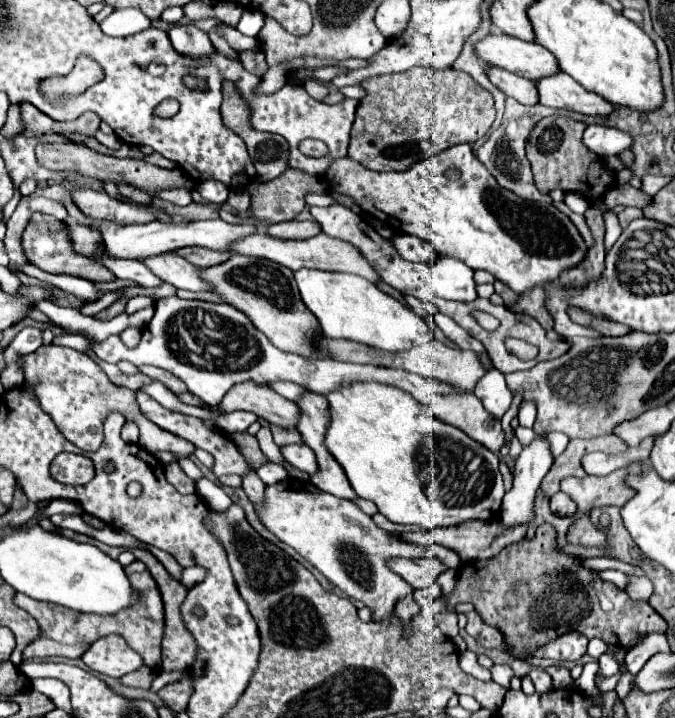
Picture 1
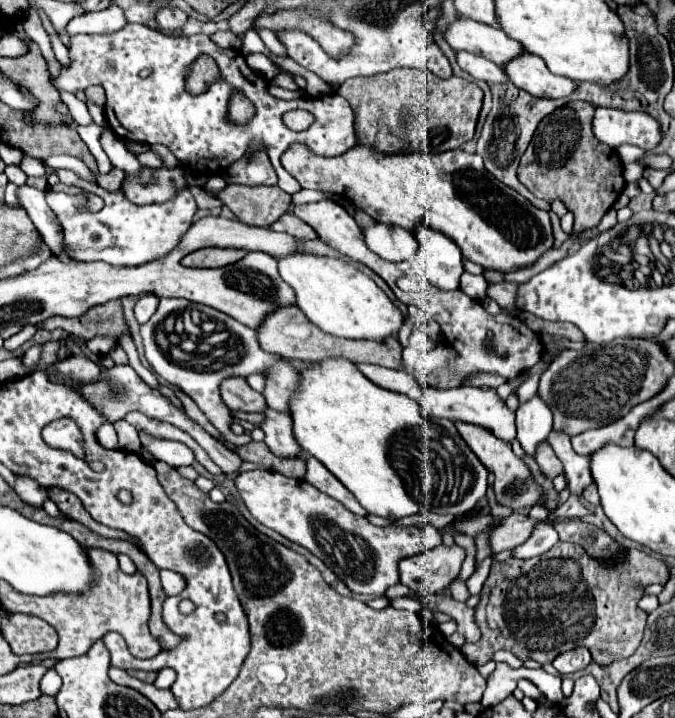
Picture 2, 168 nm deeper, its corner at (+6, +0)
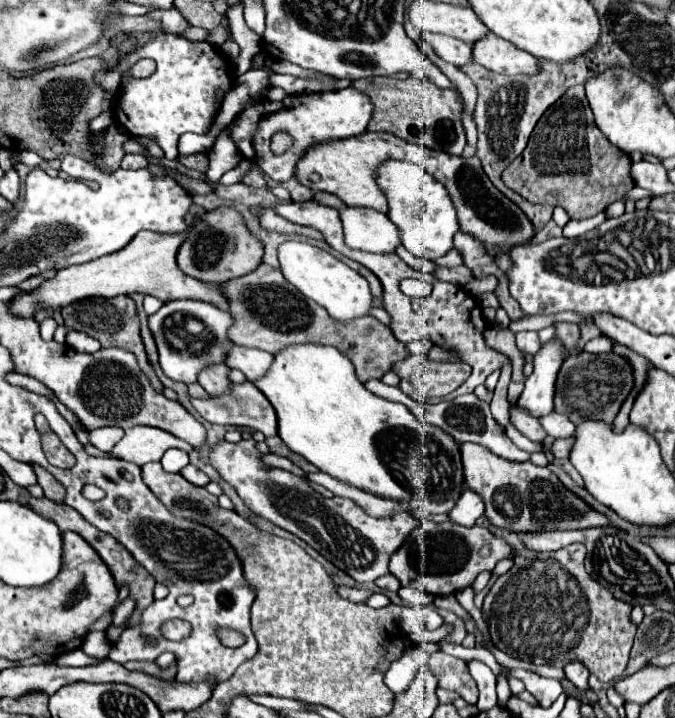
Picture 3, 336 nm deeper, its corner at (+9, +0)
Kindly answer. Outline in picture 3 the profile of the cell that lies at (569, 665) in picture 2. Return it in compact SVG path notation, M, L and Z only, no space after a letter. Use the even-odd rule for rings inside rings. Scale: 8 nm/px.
M569 663L569 665L565 667L565 675L567 675L567 679L569 679L579 691L589 691L589 689L591 689L589 683L587 683L589 671L583 669L581 663Z

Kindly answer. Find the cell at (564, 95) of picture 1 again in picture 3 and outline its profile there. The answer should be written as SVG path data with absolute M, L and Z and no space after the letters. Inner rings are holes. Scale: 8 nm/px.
M487 33L483 39L475 41L473 61L483 65L485 69L501 75L519 75L519 73L537 73L539 63L535 57L513 43L495 37L495 33Z

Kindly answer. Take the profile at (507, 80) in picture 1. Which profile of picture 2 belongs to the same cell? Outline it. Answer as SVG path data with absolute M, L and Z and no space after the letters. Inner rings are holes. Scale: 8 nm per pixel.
M458 51L458 53L456 53L456 59L458 59L458 65L460 65L466 73L470 73L474 79L482 79L482 81L486 81L486 83L508 81L504 69L498 67L498 65L494 65L494 63L492 63L490 59L486 59L486 57Z

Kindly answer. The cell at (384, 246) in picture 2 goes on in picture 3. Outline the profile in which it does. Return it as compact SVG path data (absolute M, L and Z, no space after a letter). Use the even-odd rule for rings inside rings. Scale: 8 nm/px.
M343 207L339 217L345 231L345 243L351 249L371 253L393 253L399 241L397 227L385 213L367 207Z

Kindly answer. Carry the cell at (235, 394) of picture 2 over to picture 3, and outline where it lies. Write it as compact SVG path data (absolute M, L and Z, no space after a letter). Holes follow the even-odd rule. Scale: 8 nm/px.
M223 363L223 365L209 365L207 369L203 369L197 377L197 383L209 393L209 395L217 395L217 393L225 393L227 391L227 385L231 383L227 379L227 373L229 373L229 367Z

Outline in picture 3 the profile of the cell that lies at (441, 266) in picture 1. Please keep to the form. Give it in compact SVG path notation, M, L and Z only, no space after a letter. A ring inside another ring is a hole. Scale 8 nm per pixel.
M387 159L377 165L377 185L387 197L387 217L399 229L401 245L417 257L437 259L453 249L453 235L459 231L457 213L445 185L431 173L409 161Z

